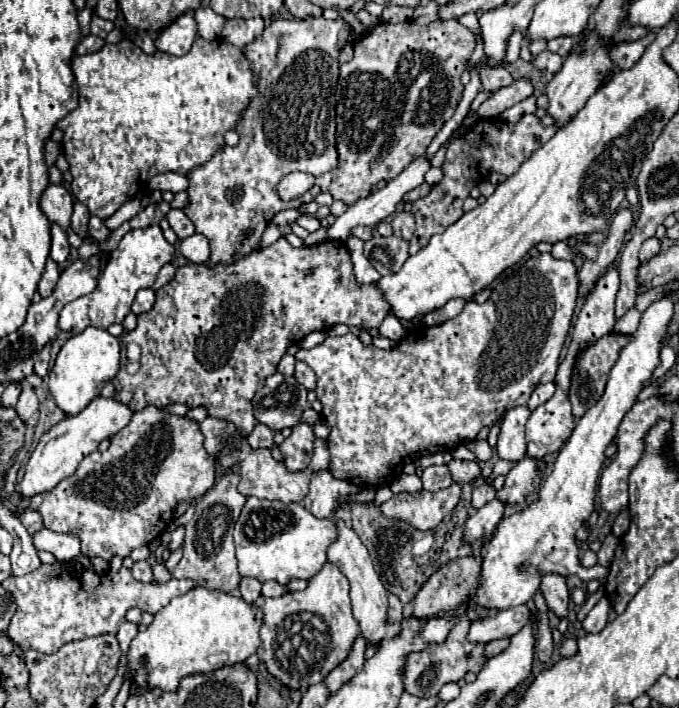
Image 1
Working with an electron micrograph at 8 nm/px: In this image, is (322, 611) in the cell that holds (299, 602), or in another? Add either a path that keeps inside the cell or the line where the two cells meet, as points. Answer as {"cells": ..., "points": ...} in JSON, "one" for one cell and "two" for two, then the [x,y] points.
{"cells":"one","points":[[311,606]]}

